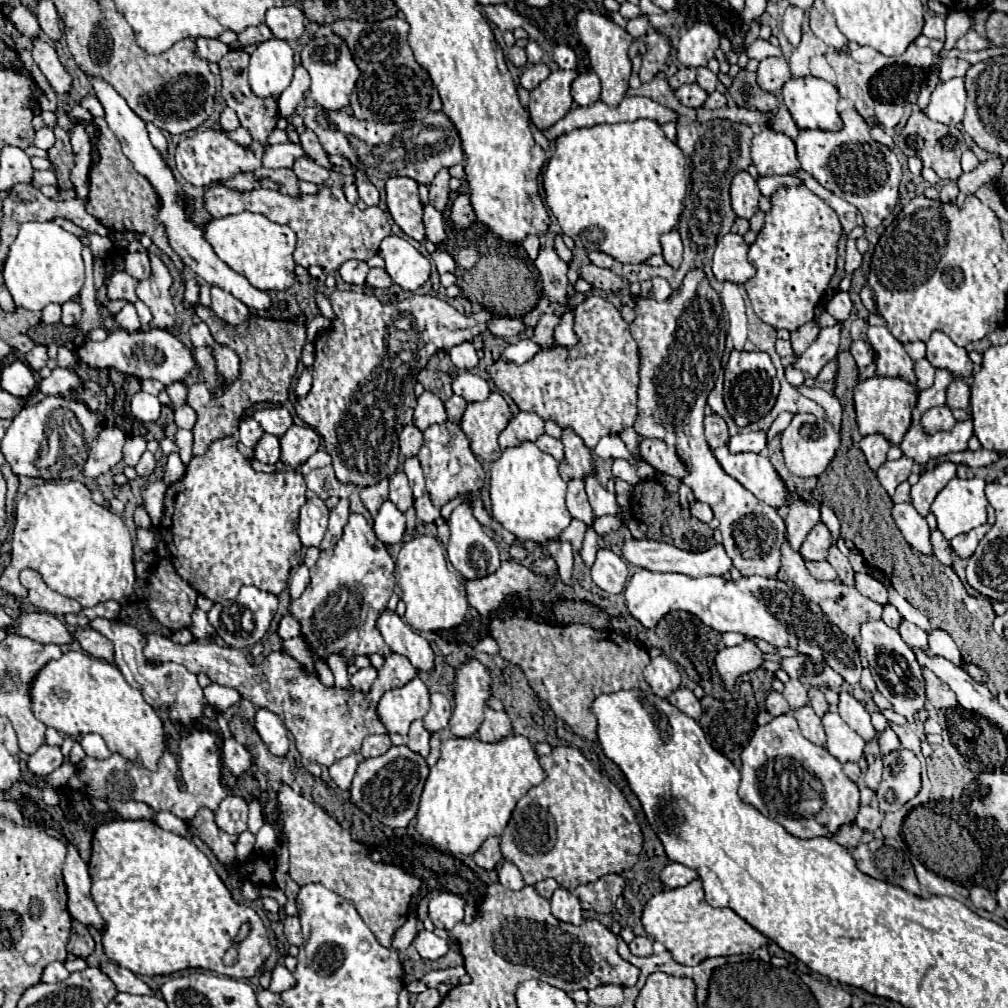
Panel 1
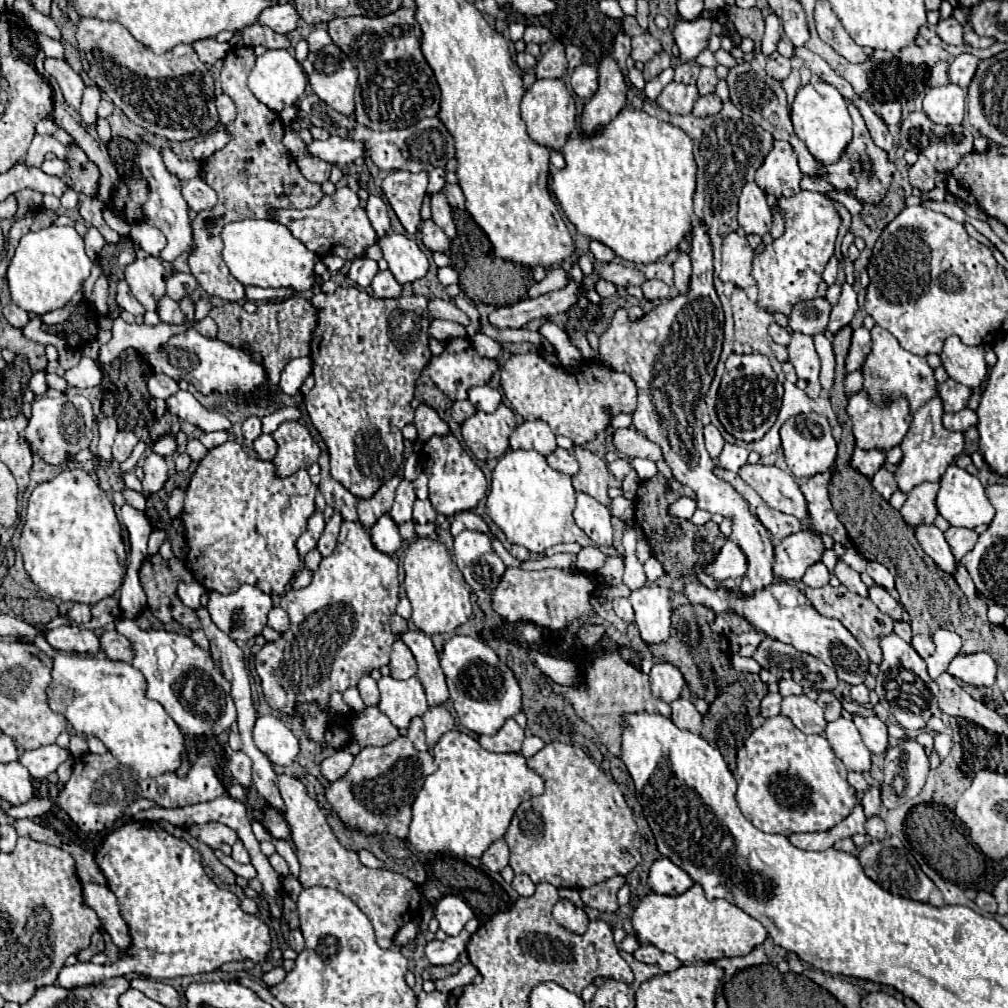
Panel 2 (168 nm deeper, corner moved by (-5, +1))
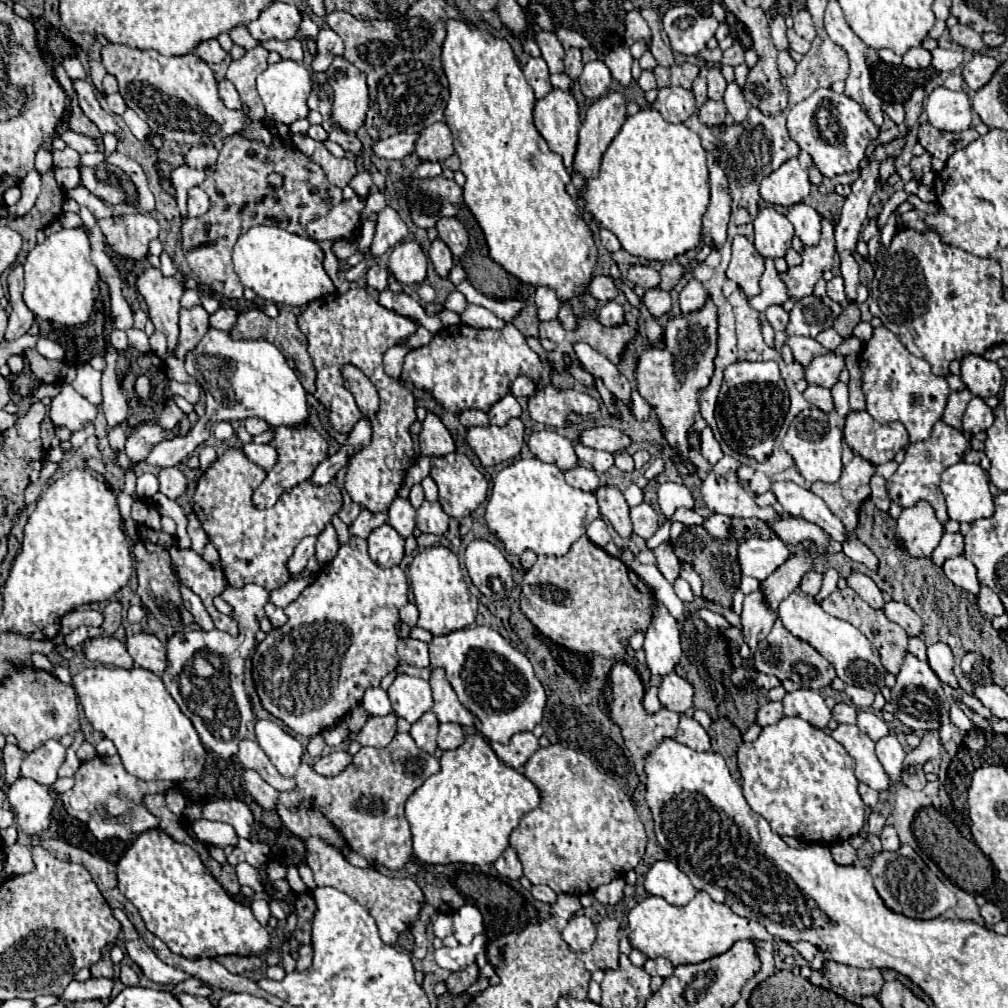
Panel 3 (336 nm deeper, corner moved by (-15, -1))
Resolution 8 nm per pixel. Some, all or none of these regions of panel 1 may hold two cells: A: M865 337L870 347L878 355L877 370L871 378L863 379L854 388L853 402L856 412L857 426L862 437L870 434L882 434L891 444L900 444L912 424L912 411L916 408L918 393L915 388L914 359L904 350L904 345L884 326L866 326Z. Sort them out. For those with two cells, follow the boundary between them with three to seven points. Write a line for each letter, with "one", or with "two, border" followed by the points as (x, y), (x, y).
A: two, border (875, 375), (902, 377), (914, 385)

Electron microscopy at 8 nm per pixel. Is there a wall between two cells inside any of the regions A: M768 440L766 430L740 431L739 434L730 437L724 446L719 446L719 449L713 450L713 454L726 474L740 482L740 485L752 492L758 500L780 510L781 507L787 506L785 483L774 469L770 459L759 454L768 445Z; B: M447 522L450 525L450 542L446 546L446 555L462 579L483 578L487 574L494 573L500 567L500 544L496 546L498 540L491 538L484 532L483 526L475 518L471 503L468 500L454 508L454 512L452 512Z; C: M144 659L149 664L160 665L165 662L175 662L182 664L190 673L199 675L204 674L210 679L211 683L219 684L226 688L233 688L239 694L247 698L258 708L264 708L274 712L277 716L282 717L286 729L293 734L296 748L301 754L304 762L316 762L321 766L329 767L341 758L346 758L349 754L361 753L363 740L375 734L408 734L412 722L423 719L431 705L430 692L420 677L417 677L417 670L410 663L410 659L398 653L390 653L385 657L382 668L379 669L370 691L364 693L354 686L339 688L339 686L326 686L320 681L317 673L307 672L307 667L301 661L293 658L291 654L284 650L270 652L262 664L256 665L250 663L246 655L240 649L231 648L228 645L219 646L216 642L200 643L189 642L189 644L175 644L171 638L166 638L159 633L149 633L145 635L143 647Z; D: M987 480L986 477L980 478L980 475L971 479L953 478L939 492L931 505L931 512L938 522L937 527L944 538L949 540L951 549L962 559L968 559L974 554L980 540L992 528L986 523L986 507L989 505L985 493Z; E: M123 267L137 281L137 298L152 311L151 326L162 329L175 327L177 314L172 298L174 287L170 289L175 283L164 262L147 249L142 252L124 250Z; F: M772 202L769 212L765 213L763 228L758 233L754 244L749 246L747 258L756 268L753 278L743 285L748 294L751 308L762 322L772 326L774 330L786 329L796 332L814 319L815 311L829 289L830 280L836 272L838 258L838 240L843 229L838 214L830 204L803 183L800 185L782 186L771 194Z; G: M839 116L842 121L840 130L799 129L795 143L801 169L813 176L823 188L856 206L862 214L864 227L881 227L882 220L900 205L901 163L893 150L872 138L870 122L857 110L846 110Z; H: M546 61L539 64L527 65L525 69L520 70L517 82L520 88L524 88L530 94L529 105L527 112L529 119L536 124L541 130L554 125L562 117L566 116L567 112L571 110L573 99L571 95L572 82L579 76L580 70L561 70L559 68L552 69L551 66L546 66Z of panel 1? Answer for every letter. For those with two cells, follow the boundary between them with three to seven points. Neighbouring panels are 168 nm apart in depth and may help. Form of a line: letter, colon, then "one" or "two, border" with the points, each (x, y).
A: two, border (727, 442), (728, 448), (733, 452), (754, 451), (758, 453)
B: one
C: two, border (416, 677), (413, 677), (399, 687), (389, 689), (377, 702), (376, 713), (387, 732)
D: two, border (985, 523), (960, 533), (949, 540)
E: two, border (149, 252), (147, 257), (150, 262), (150, 272), (146, 277), (137, 281)
F: one
G: one
H: two, border (552, 69), (541, 81), (529, 92)

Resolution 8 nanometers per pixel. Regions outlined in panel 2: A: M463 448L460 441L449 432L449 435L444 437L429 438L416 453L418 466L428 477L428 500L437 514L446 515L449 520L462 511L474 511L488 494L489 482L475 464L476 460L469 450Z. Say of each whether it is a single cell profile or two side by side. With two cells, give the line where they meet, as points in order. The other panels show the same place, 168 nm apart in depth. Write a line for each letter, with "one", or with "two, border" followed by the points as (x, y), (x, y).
A: one

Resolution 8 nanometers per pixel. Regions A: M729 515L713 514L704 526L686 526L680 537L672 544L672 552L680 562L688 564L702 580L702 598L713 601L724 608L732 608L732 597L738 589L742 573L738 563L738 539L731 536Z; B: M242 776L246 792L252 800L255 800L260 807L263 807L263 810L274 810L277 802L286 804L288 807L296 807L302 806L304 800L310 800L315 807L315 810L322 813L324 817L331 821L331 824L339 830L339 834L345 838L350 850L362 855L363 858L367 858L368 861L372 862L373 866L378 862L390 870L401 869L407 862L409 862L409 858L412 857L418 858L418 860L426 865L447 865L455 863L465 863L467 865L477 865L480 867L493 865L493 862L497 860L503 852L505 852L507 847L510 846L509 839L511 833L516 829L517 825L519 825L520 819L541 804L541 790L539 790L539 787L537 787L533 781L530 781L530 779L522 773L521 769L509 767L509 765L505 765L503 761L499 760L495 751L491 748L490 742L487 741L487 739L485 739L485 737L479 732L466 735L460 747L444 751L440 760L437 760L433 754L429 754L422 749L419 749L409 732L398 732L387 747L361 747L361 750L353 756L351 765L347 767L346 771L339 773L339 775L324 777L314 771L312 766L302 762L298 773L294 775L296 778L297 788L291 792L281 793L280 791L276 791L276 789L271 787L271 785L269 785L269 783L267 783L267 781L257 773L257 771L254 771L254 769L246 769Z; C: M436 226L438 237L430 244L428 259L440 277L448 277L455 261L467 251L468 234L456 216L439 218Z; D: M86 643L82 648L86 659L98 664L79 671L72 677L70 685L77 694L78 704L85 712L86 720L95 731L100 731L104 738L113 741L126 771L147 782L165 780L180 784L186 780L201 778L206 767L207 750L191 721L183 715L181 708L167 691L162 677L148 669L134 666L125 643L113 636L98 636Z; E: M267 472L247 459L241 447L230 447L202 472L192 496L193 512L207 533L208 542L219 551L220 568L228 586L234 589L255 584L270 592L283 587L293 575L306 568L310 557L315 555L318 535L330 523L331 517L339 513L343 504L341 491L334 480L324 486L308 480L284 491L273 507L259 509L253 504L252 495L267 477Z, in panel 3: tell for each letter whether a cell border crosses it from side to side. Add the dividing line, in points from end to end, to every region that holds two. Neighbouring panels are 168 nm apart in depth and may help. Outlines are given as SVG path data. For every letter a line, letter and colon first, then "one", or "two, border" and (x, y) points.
A: two, border (704, 525), (717, 538), (725, 539), (732, 536)
B: two, border (440, 760), (438, 771), (431, 774), (404, 803), (404, 816), (410, 828), (413, 856)
C: two, border (438, 237), (446, 244), (455, 260)
D: two, border (98, 664), (111, 664), (125, 668), (133, 666)
E: two, border (317, 536), (312, 534), (305, 536), (296, 545), (286, 562), (286, 568), (291, 576)

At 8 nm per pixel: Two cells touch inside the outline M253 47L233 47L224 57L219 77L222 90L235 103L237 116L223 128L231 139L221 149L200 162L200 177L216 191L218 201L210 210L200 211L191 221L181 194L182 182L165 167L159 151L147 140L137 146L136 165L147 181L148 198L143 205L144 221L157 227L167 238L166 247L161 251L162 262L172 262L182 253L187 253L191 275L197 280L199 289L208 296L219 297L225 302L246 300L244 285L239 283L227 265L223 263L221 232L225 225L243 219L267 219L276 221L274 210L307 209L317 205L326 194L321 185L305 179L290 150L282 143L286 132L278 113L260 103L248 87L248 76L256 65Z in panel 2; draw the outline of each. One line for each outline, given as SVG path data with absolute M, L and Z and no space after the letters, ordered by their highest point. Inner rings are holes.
M233 47L224 57L219 77L222 90L235 103L237 116L223 128L231 139L221 149L200 162L200 177L216 191L218 201L210 210L200 211L191 221L192 252L187 263L199 289L208 296L219 297L225 302L246 300L244 285L239 283L223 263L221 232L225 225L243 219L276 221L274 210L307 209L317 205L326 194L321 185L305 179L290 150L282 143L286 132L278 113L260 103L248 87L248 76L256 65L253 47Z
M142 140L137 146L136 165L147 181L148 198L143 205L144 221L152 227L157 227L167 238L166 247L161 251L160 259L162 262L172 262L182 253L192 252L192 229L191 219L187 214L189 206L186 204L183 195L181 194L182 182L172 175L165 167L163 158L159 151L147 140Z

